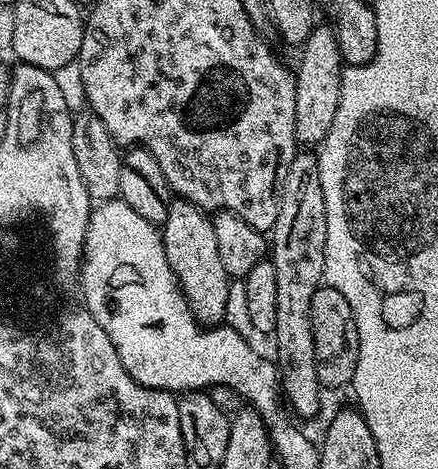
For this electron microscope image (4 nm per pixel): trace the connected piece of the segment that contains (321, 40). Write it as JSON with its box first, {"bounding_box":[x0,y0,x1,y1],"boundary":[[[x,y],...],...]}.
{"bounding_box":[294,26,344,146],"boundary":[[[317,26],[312,29],[310,38],[299,49],[300,69],[295,69],[296,101],[294,102],[294,126],[296,127],[296,143],[300,146],[319,146],[330,134],[330,126],[334,126],[334,114],[338,114],[338,98],[342,98],[342,78],[344,68],[338,50],[338,38],[335,27]]]}

